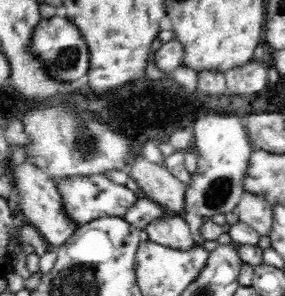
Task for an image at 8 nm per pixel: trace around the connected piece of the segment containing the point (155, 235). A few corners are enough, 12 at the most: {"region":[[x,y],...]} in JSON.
{"region":[[164,210],[144,229],[155,244],[197,244],[182,214]]}

